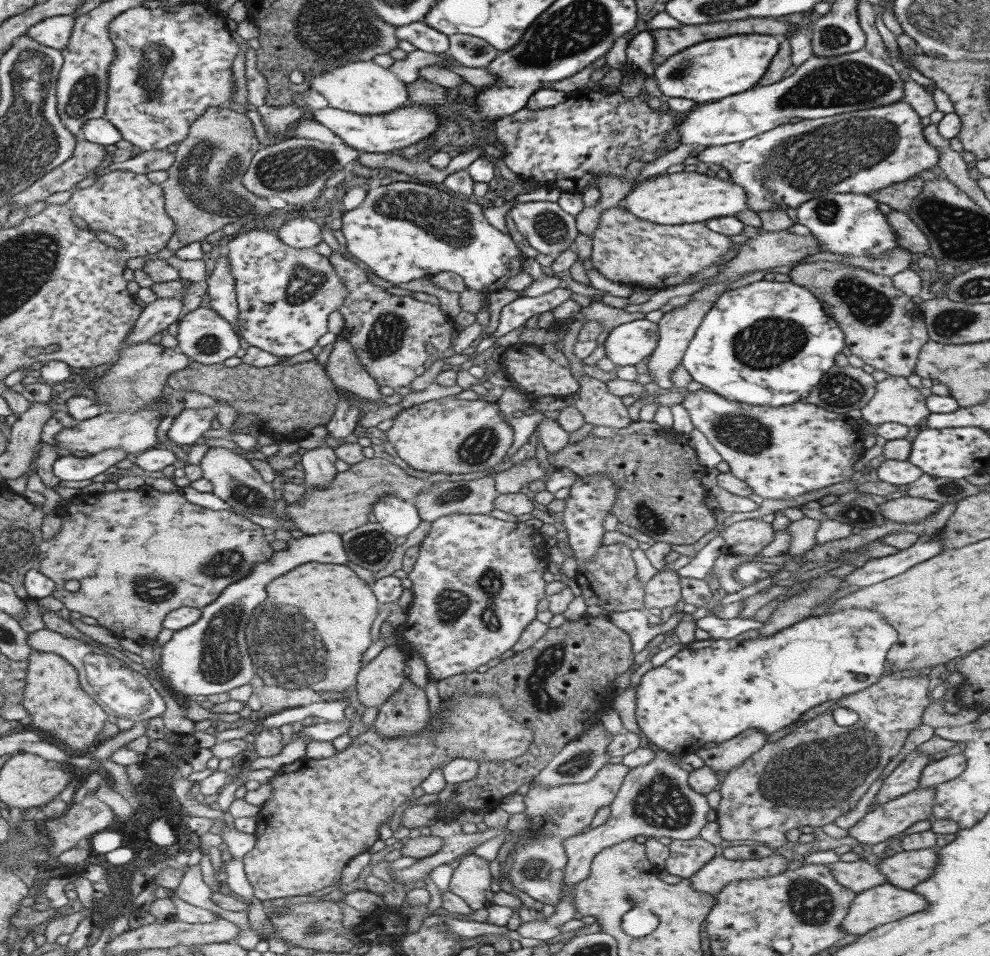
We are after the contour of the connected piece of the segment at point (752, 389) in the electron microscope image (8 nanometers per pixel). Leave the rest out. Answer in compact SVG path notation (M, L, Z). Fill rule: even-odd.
M764 279L746 286L724 291L700 328L696 329L684 353L682 364L702 388L720 394L744 405L780 406L796 405L803 401L822 376L836 364L836 356L846 348L846 337L838 323L822 309L822 302L803 286L790 282L772 282Z

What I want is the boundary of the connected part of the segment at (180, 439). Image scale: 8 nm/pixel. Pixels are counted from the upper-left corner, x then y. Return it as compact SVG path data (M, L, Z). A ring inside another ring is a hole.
M217 408L184 409L177 418L174 418L167 435L178 445L194 445L202 441L206 430L210 430L217 413Z

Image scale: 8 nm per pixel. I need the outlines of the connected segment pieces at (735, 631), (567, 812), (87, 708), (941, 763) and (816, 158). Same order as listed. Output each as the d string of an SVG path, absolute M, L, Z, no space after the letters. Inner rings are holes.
M706 616L698 620L697 627L705 630L713 640L731 640L749 630L760 629L764 623L753 619L742 620L740 617L732 618L732 620L722 620L717 616Z
M624 763L604 764L594 778L588 782L562 784L562 786L554 786L554 788L552 786L542 788L542 786L538 786L538 782L532 782L530 790L523 796L526 805L524 813L530 825L526 825L522 838L507 856L510 858L508 874L510 874L513 886L534 898L539 906L558 905L567 865L567 854L562 842L566 838L578 836L590 828L596 812L601 807L608 806L615 799L618 789L630 770L631 768Z
M33 651L26 662L27 686L22 705L32 716L32 728L64 741L75 751L97 744L108 712L82 689L75 666L52 652Z
M964 753L954 754L943 757L942 759L931 761L919 778L918 788L937 787L943 782L956 778L964 772L965 758Z
M903 100L888 106L876 106L870 110L844 112L814 120L802 119L786 123L773 130L743 142L723 146L710 146L702 150L697 158L708 165L720 165L728 171L729 180L746 190L748 210L764 212L774 208L793 212L804 202L824 194L851 193L866 194L888 188L896 182L908 182L939 166L941 150L932 147L923 134L921 116Z

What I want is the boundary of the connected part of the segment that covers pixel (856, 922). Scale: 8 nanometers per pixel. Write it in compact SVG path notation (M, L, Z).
M885 883L864 890L864 892L856 893L856 898L850 902L850 908L848 908L848 912L842 920L840 929L846 934L859 934L860 936L878 928L878 926L882 926L882 924L888 924L888 922L900 920L900 918L904 918L909 914L925 910L926 906L928 906L928 899L916 893L916 891Z

